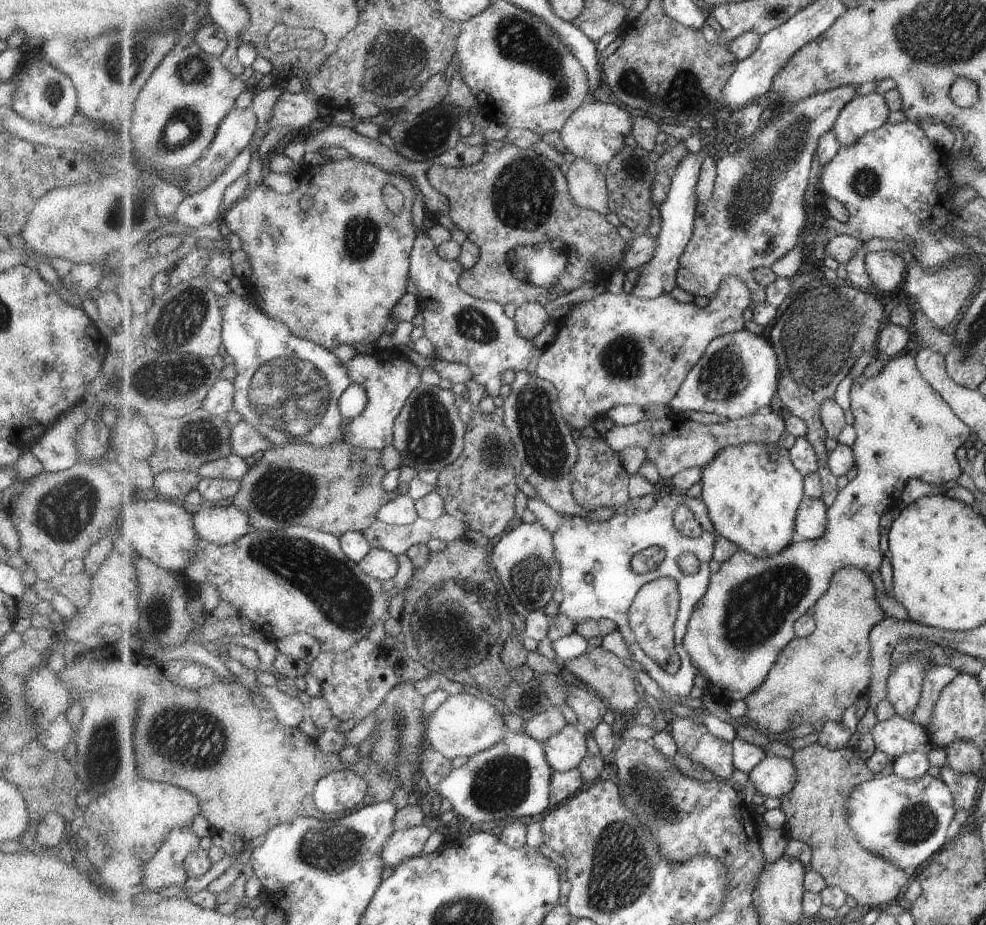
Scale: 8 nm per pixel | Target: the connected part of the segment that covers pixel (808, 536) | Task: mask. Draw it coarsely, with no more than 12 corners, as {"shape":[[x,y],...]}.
{"shape":[[822,498],[803,500],[796,539],[825,534],[828,506]]}

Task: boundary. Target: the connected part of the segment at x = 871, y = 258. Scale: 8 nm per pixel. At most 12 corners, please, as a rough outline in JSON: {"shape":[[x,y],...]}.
{"shape":[[896,250],[865,257],[873,289],[889,295],[906,278]]}

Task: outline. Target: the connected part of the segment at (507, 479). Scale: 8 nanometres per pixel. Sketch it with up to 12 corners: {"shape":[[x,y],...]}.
{"shape":[[473,407],[436,484],[445,512],[489,540],[515,524],[511,430]]}

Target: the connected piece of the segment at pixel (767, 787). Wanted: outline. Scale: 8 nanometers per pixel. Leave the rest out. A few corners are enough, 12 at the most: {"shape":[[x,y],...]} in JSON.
{"shape":[[768,754],[748,776],[761,794],[780,799],[798,781],[793,761]]}

